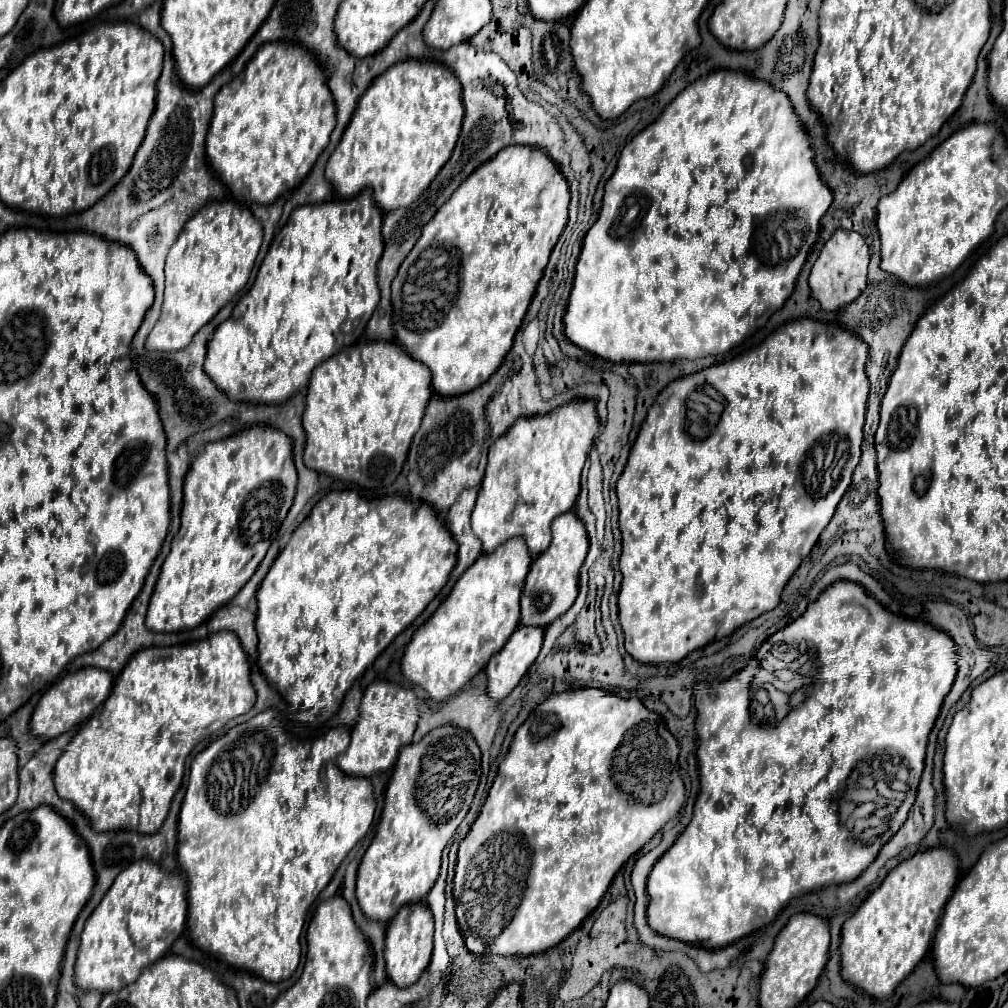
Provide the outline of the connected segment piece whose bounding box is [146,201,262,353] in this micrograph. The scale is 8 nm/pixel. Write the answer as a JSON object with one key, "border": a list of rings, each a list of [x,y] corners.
{"border":[[[210,201],[194,213],[168,251],[162,315],[146,339],[146,349],[162,353],[184,349],[196,331],[248,283],[260,243],[262,223],[236,201]]]}

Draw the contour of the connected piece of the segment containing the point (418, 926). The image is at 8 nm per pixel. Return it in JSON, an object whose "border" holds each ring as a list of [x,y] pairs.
{"border":[[[424,901],[402,907],[398,915],[388,923],[388,931],[386,931],[384,957],[386,957],[388,979],[392,979],[398,987],[410,987],[412,983],[416,983],[422,971],[430,963],[432,935],[434,935],[434,919],[430,907]]]}

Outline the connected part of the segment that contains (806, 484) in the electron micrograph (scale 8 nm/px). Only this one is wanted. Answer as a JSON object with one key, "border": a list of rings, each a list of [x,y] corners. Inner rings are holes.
{"border":[[[796,319],[796,321],[790,321],[786,325],[782,325],[778,331],[774,331],[770,337],[766,337],[766,341],[762,341],[754,351],[738,357],[738,359],[732,359],[732,361],[726,361],[726,363],[720,363],[720,365],[714,365],[714,367],[708,367],[708,369],[702,369],[698,373],[692,373],[692,375],[686,375],[686,377],[680,377],[676,381],[672,381],[670,385],[666,385],[660,395],[656,397],[656,401],[652,403],[652,407],[648,409],[648,415],[646,415],[646,421],[642,423],[642,429],[632,445],[632,451],[630,451],[630,457],[628,457],[628,463],[626,463],[626,469],[624,473],[620,475],[618,479],[618,485],[616,485],[616,495],[618,495],[618,507],[620,507],[620,531],[622,531],[622,555],[620,555],[620,571],[622,571],[622,589],[618,593],[618,609],[620,609],[620,625],[622,625],[622,631],[624,631],[624,647],[626,651],[640,663],[676,663],[680,659],[684,659],[690,651],[696,651],[712,641],[718,641],[722,637],[728,637],[734,629],[738,629],[740,625],[756,619],[758,615],[766,613],[766,611],[772,611],[778,601],[780,601],[780,593],[784,589],[784,585],[788,583],[788,579],[794,575],[794,571],[800,567],[802,559],[808,557],[808,553],[812,551],[812,547],[816,545],[820,533],[824,531],[824,527],[828,525],[828,521],[832,519],[834,511],[836,511],[836,505],[840,503],[842,495],[846,493],[848,485],[850,485],[850,479],[852,479],[852,471],[856,469],[858,461],[860,461],[860,445],[862,445],[862,427],[864,427],[864,413],[866,413],[866,403],[868,403],[868,381],[866,381],[866,371],[864,371],[864,365],[866,365],[866,359],[868,359],[868,347],[866,343],[862,343],[862,339],[858,339],[858,335],[852,333],[846,335],[838,329],[844,329],[844,327],[838,327],[838,325],[830,325],[830,323],[818,323],[818,321],[812,321],[812,319]],[[702,585],[704,589],[704,595],[702,597],[696,597],[694,591],[696,587]]]}

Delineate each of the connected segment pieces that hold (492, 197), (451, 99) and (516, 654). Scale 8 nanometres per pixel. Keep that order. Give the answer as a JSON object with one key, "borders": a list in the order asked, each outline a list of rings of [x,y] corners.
{"borders":[[[[510,145],[510,147],[504,147],[494,159],[490,159],[482,167],[478,167],[478,171],[474,171],[468,179],[464,179],[462,187],[458,187],[458,191],[454,191],[454,195],[450,195],[450,199],[438,209],[438,213],[432,217],[432,221],[422,229],[420,239],[416,241],[414,249],[408,253],[408,257],[400,265],[398,275],[392,283],[392,309],[394,309],[392,321],[394,321],[396,339],[406,347],[408,355],[412,359],[418,359],[420,363],[426,363],[426,367],[430,369],[432,389],[438,395],[456,397],[456,395],[470,393],[476,387],[480,387],[482,383],[486,383],[486,379],[490,379],[490,375],[494,375],[494,371],[500,367],[500,363],[506,357],[506,353],[510,351],[514,335],[516,335],[516,331],[518,331],[518,327],[528,311],[528,305],[534,297],[536,285],[542,279],[550,251],[566,227],[568,203],[570,203],[568,181],[566,181],[564,173],[560,171],[560,167],[554,163],[554,159],[546,157],[546,151],[542,151],[540,147]]],[[[406,59],[376,77],[368,91],[360,97],[350,125],[346,127],[342,141],[338,143],[326,165],[326,177],[330,179],[338,195],[350,199],[364,187],[372,187],[374,201],[382,211],[412,205],[452,155],[464,119],[464,105],[460,95],[462,87],[456,75],[436,61]]],[[[520,625],[508,643],[490,659],[486,667],[488,675],[488,695],[502,701],[526,675],[530,665],[536,661],[544,639],[542,627]]]]}

